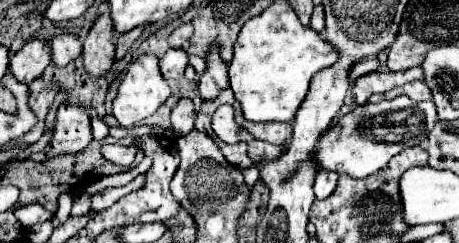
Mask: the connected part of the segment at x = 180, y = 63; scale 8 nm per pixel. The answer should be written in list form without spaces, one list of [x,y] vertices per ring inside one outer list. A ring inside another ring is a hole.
[[[169,49],[159,61],[165,79],[183,79],[183,71],[187,65],[189,65],[189,55],[183,49]]]

